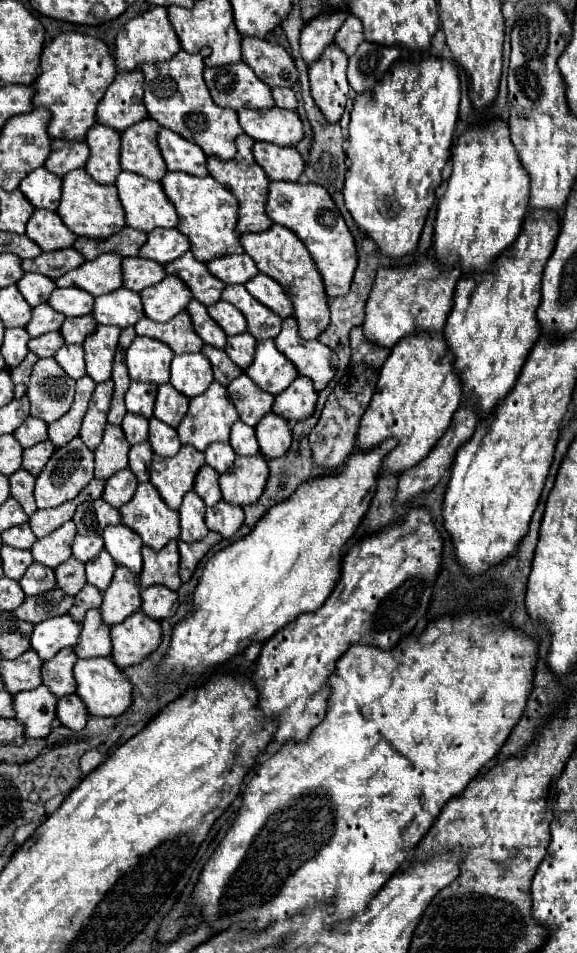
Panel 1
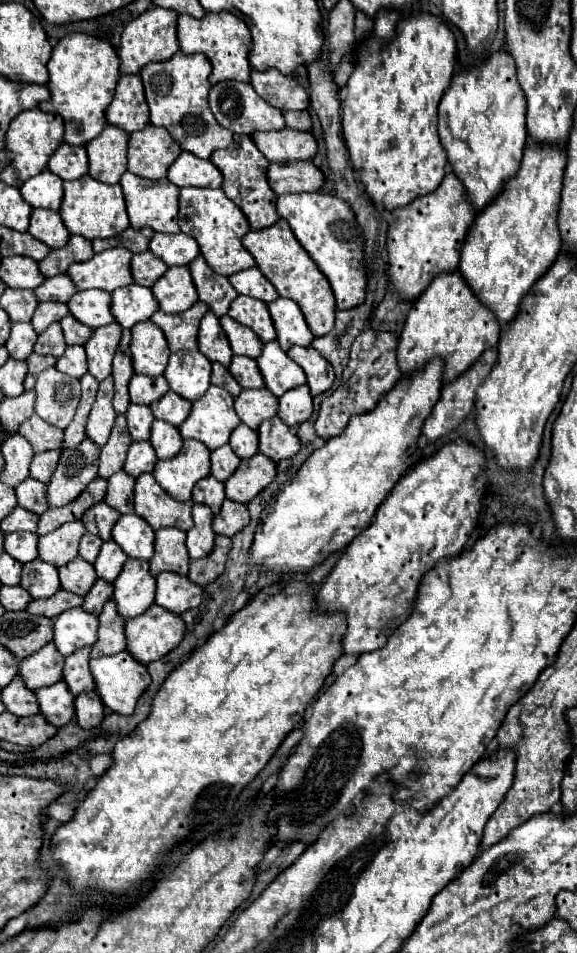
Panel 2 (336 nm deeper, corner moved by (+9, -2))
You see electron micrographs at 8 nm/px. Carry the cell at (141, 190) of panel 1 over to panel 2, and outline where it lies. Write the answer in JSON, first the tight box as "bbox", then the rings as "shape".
{"bbox":[120,172,180,232],"shape":[[[126,172],[120,178],[120,186],[124,190],[128,218],[132,228],[152,228],[154,232],[180,232],[178,228],[178,192],[180,188],[174,186],[168,178],[162,180],[148,180],[140,178],[132,172]]]}

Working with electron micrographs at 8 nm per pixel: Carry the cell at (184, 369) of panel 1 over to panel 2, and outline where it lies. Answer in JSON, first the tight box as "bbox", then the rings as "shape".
{"bbox":[164,352,210,402],"shape":[[[174,352],[170,354],[164,378],[170,390],[194,402],[204,396],[210,386],[210,366],[210,360],[202,352]]]}

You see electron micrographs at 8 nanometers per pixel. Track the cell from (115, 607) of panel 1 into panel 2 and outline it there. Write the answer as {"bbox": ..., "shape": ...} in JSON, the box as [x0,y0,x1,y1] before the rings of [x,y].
{"bbox":[114,560,156,618],"shape":[[[126,560],[120,576],[114,580],[114,602],[122,618],[134,618],[146,612],[154,602],[156,580],[148,574],[146,560]]]}

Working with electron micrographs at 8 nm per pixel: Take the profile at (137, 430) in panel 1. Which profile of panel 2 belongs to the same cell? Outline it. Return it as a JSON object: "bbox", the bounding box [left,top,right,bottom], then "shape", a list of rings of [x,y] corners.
{"bbox":[126,404,154,440],"shape":[[[130,404],[126,412],[126,422],[132,440],[148,440],[150,438],[150,426],[154,422],[150,406],[140,406],[140,404]]]}

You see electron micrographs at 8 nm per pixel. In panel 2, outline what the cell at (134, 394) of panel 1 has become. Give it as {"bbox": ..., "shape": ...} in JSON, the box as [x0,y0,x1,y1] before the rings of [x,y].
{"bbox":[130,374,168,404],"shape":[[[134,374],[130,380],[130,402],[132,404],[152,404],[168,392],[168,382],[164,376],[140,376]]]}

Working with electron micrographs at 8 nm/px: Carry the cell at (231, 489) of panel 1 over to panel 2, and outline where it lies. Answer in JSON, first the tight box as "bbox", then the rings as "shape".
{"bbox":[224,452,276,504],"shape":[[[256,452],[252,458],[240,462],[234,474],[224,482],[226,498],[248,504],[260,490],[264,490],[276,476],[276,462]]]}

